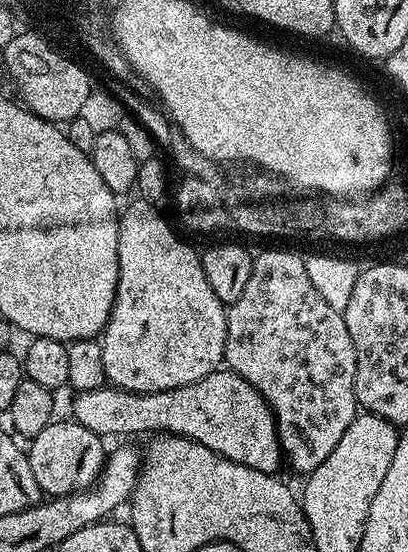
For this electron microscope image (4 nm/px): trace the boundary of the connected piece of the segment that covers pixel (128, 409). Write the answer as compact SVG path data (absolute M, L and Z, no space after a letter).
M219 368L192 384L171 390L161 390L155 394L133 394L131 390L120 390L116 386L107 384L92 392L75 393L73 397L73 421L84 424L84 428L88 428L103 440L118 438L121 434L150 436L162 431L176 434L180 438L190 438L193 442L199 442L212 448L212 452L223 454L225 458L236 464L244 464L248 468L259 470L265 474L277 475L278 469L284 466L282 442L278 439L280 427L272 408L266 403L266 398L259 390L252 388L252 384L248 384L248 380L244 380L229 368Z

